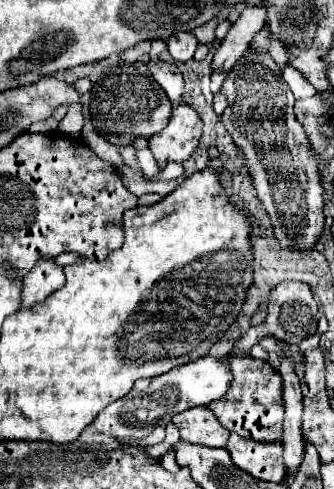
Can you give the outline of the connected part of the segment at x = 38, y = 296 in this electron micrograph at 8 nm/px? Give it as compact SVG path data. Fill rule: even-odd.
M53 259L39 261L39 265L35 265L35 269L31 269L31 273L23 279L21 307L29 309L37 303L43 303L51 293L55 293L63 285L65 285L63 267L59 267Z

